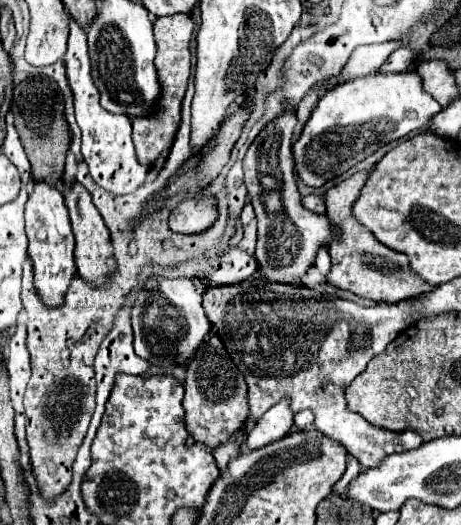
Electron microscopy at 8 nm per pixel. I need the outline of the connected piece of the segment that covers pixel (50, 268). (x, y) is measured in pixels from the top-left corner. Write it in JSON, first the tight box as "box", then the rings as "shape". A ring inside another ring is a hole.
{"box":[25,183,75,307],"shape":[[[35,183],[35,189],[25,205],[25,231],[29,237],[27,255],[33,265],[33,285],[45,307],[61,307],[65,303],[65,293],[69,289],[71,279],[75,277],[75,261],[73,261],[73,233],[65,207],[63,195],[45,183]]]}

